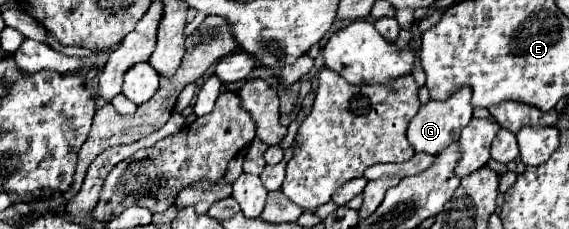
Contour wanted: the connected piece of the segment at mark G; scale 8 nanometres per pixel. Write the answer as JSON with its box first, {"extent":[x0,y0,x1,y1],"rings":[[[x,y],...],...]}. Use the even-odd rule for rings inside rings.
{"extent":[408,86,472,152],"rings":[[[462,86],[452,94],[452,98],[446,98],[446,102],[434,102],[430,100],[428,104],[420,106],[418,114],[410,120],[408,124],[408,140],[414,146],[416,152],[442,152],[446,146],[456,142],[460,138],[460,132],[468,122],[472,120],[472,90],[468,86]]]}

